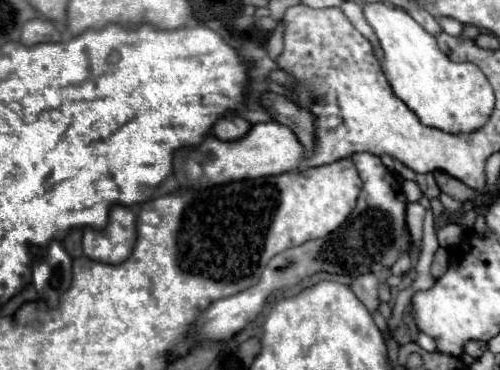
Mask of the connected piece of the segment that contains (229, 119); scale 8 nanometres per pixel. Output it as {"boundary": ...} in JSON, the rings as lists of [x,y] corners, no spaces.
{"boundary":[[[227,113],[227,117],[219,119],[215,125],[213,125],[213,135],[221,141],[237,141],[237,139],[243,139],[249,129],[253,125],[249,121],[245,121],[243,117],[239,115],[233,115],[233,113]]]}

